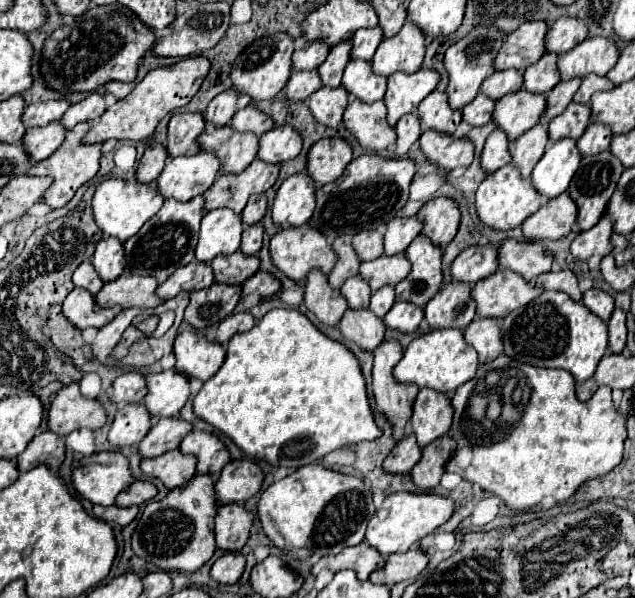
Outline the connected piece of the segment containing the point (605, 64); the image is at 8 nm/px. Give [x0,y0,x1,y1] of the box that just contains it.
[559,38,619,80]

